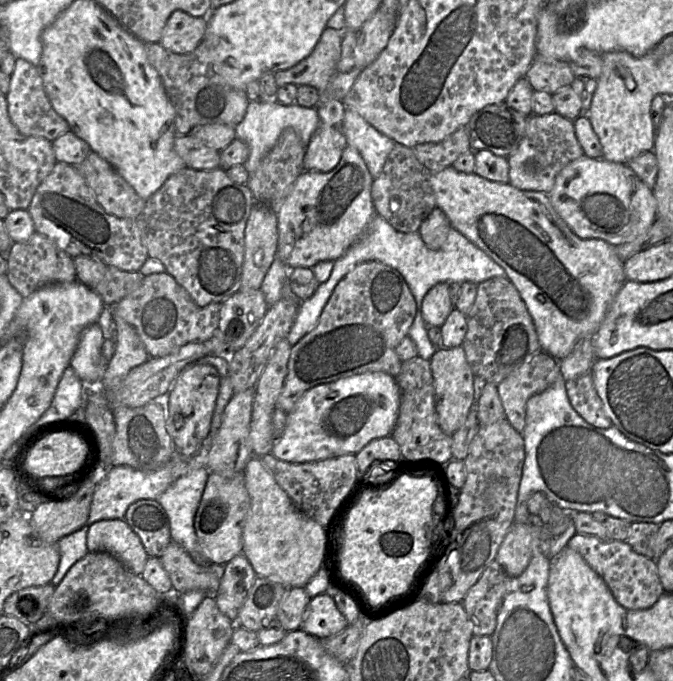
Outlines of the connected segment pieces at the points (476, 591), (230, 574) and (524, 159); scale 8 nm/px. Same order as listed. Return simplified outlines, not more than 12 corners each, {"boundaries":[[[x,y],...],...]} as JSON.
{"boundaries":[[[493,561],[462,604],[475,636],[494,633],[507,579]],[[242,553],[224,565],[214,598],[234,623],[255,578]],[[527,116],[507,157],[509,182],[549,193],[557,174],[584,155],[572,120]]]}

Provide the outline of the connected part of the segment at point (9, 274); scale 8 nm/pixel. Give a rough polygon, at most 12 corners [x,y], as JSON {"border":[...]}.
{"border":[[35,233],[12,243],[6,277],[26,298],[76,281],[73,259]]}

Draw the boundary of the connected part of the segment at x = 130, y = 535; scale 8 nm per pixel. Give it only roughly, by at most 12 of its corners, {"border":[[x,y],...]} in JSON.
{"border":[[124,519],[100,520],[88,552],[107,552],[136,575],[148,555]]}

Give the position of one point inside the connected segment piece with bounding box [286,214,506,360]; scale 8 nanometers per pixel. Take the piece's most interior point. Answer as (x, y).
(458, 260)

